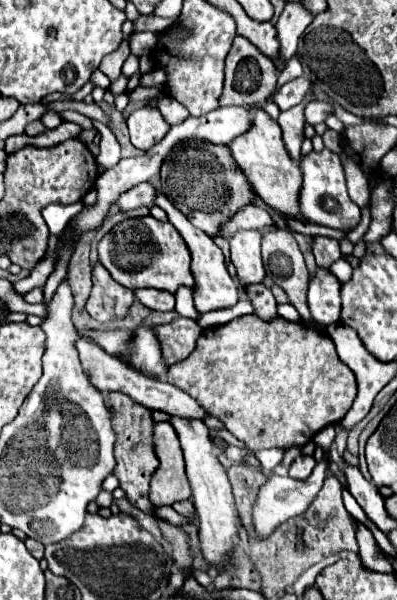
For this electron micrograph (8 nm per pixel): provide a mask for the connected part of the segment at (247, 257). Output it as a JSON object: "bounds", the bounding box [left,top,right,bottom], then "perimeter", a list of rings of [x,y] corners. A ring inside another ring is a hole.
{"bounds":[231,230,265,286],"perimeter":[[[239,230],[231,240],[231,262],[237,268],[241,286],[257,284],[265,276],[261,262],[261,232],[257,230]]]}

